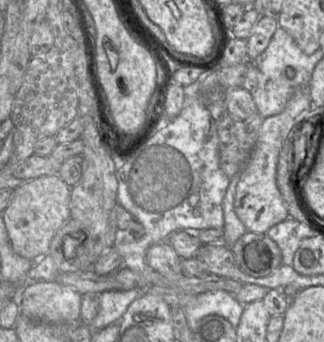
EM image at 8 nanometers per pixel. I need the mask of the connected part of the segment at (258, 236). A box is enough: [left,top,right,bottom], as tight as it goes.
[231,231,283,277]

